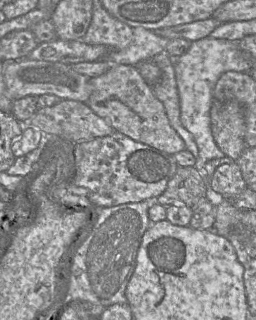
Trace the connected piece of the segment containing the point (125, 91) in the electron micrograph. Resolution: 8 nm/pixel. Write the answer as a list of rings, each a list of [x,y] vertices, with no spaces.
[[[114,65],[106,73],[90,78],[89,94],[86,104],[115,131],[171,155],[185,149],[183,139],[169,123],[163,103],[155,96],[137,67]]]

